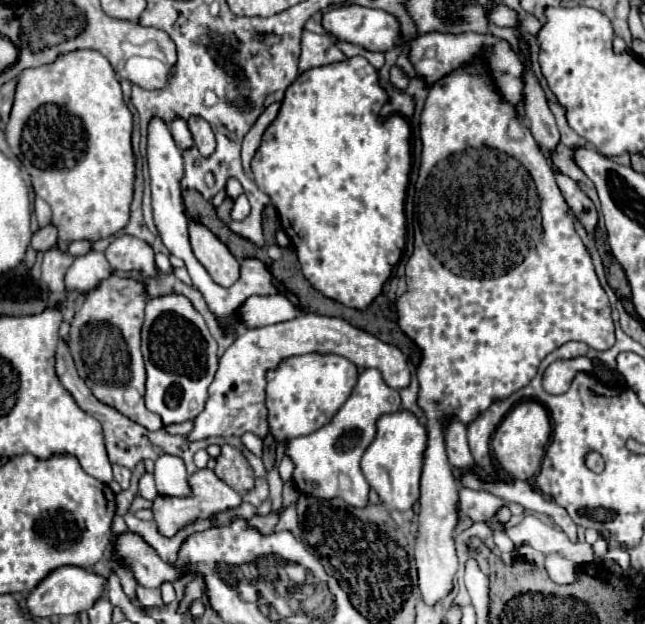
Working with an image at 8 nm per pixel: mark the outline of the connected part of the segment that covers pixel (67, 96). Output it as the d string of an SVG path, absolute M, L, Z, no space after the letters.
M73 51L45 67L35 67L19 75L5 137L11 151L27 169L35 193L49 203L53 211L51 221L61 241L97 241L115 235L127 225L135 177L131 127L133 119L123 101L119 79L111 63L99 51Z

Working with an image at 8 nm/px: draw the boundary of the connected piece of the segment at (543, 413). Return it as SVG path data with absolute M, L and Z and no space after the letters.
M523 399L505 415L501 425L493 433L491 451L495 453L495 459L503 463L503 469L511 477L531 479L539 471L549 437L551 437L551 419L545 405L535 399Z

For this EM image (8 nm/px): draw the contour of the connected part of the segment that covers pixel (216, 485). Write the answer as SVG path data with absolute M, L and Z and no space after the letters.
M201 469L195 475L189 477L189 483L193 487L193 497L189 499L169 499L157 495L153 501L153 515L159 525L159 531L163 535L175 535L179 529L183 529L189 523L195 523L199 519L211 519L219 513L225 513L229 509L237 509L241 505L241 495L235 493L225 481L221 481L211 469Z

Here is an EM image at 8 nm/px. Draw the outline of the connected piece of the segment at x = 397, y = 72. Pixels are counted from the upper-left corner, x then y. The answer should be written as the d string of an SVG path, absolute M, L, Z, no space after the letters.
M397 65L391 67L391 81L393 81L399 89L407 89L407 85L409 85L407 73L405 73L401 67L397 67Z

